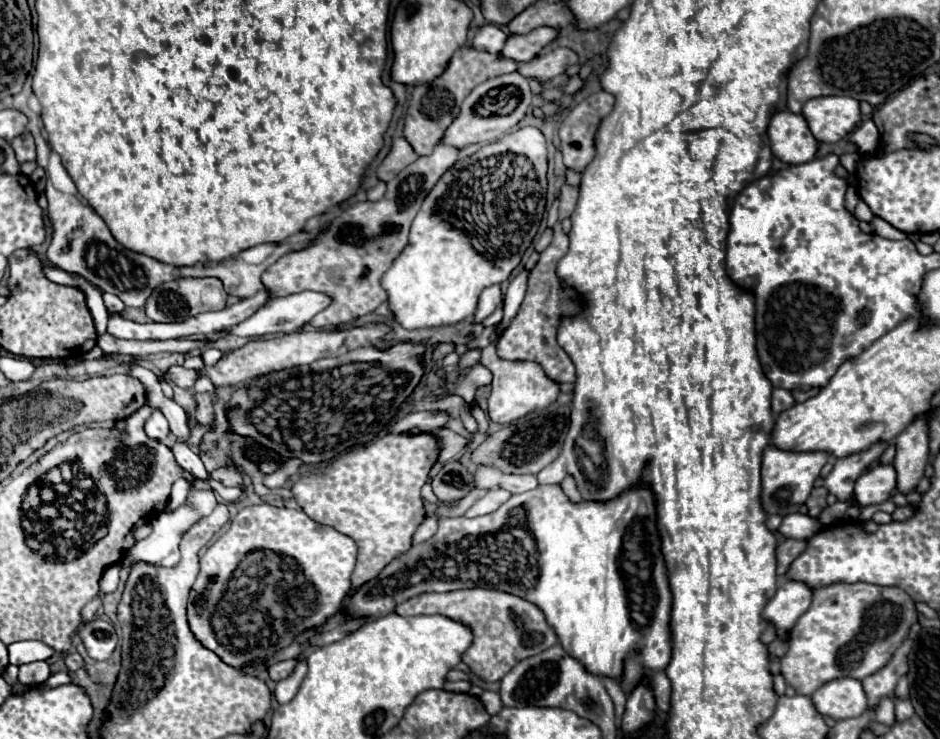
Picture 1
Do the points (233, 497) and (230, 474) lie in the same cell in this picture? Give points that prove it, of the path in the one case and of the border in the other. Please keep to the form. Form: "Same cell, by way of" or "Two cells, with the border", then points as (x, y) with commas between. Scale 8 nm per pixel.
Two cells, with the border (210, 478), (220, 482), (220, 484), (225, 485), (225, 487), (243, 487)

